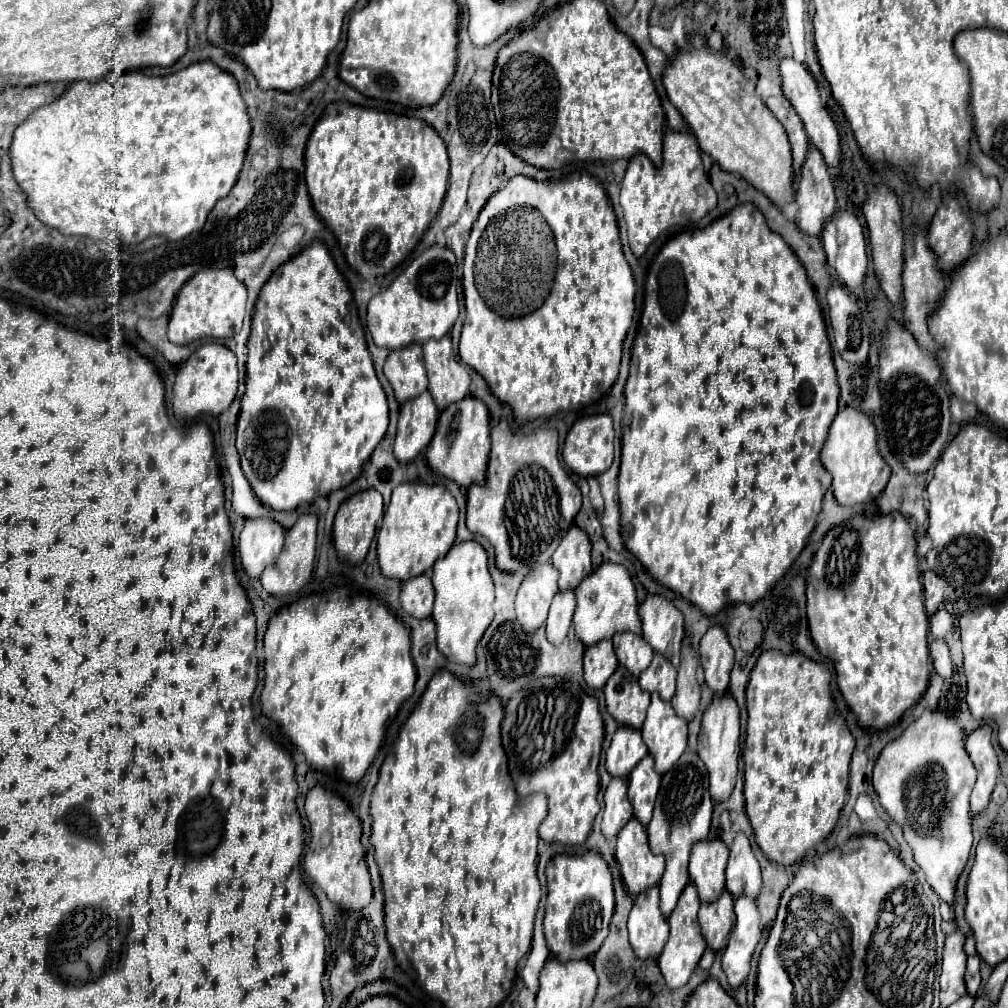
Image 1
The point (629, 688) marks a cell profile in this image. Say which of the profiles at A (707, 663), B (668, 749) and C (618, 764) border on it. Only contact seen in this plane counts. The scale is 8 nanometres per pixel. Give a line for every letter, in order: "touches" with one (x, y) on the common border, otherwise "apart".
A: apart
B: touches (646, 710)
C: touches (630, 726)

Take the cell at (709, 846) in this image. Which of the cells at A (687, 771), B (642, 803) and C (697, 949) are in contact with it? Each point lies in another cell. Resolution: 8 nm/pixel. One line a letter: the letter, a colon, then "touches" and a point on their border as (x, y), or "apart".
A: touches (689, 856)
B: apart
C: touches (697, 890)

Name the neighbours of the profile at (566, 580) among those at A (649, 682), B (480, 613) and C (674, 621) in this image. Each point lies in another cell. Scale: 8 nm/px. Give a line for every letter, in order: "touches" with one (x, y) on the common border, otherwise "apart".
A: apart
B: apart
C: apart

